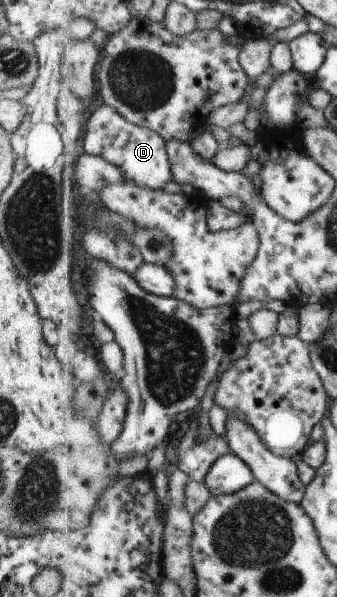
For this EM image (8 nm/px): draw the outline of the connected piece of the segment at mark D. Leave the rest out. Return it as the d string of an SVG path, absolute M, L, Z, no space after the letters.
M96 102L87 119L83 148L91 155L103 156L125 172L126 181L149 189L164 189L174 179L173 164L168 152L168 140L158 131L130 122L113 106Z

